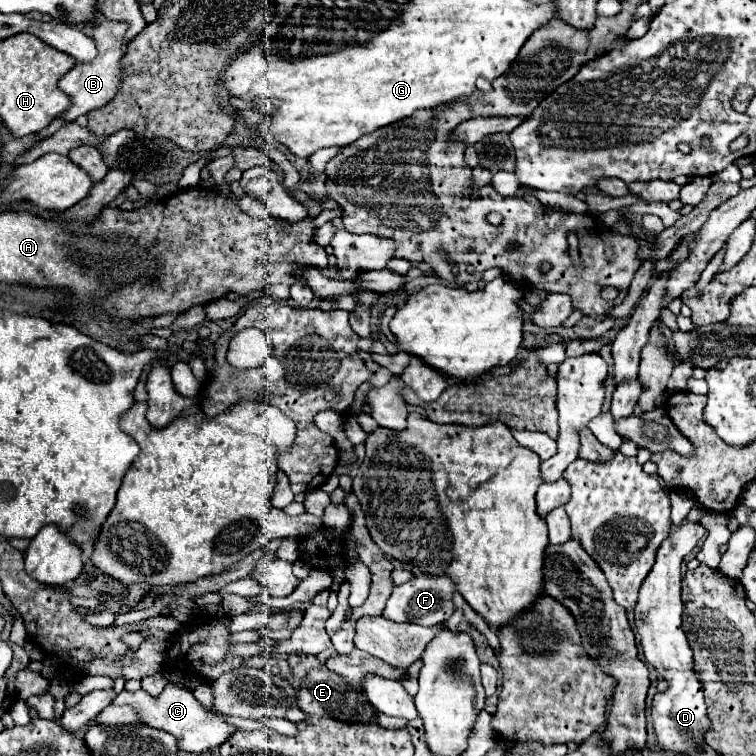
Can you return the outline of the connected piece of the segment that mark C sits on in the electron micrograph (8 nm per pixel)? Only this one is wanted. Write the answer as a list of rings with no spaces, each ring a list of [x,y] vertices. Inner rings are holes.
[[[168,670],[166,678],[168,678],[168,684],[166,684],[164,692],[160,694],[160,698],[152,698],[144,690],[136,690],[136,692],[124,690],[114,698],[114,704],[130,704],[130,706],[134,706],[144,724],[148,724],[152,728],[158,728],[158,730],[164,730],[164,732],[170,732],[178,740],[178,748],[184,750],[184,752],[192,752],[192,754],[204,754],[210,748],[222,746],[238,730],[236,726],[228,724],[222,714],[206,710],[194,698],[194,694],[188,688],[174,686],[174,682],[182,678],[180,670]]]

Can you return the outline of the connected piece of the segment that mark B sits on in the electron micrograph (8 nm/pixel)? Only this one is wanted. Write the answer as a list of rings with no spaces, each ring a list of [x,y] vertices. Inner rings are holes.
[[[98,18],[86,24],[82,30],[96,42],[98,56],[92,62],[76,64],[58,82],[58,88],[72,98],[72,106],[64,114],[60,114],[60,118],[68,122],[74,122],[80,114],[88,114],[94,108],[102,108],[112,96],[116,96],[116,90],[120,88],[120,60],[126,54],[126,46],[128,46],[128,42],[124,40],[124,34],[128,30],[126,22],[112,22],[108,18]]]

